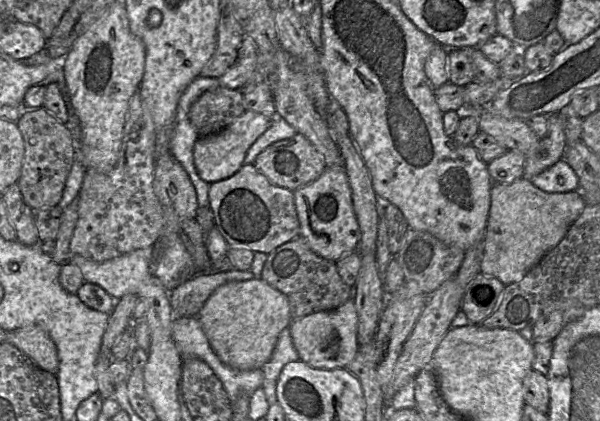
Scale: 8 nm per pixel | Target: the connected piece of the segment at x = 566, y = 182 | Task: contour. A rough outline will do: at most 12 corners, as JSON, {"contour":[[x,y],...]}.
{"contour":[[563,159],[534,176],[531,183],[548,193],[579,187]]}

